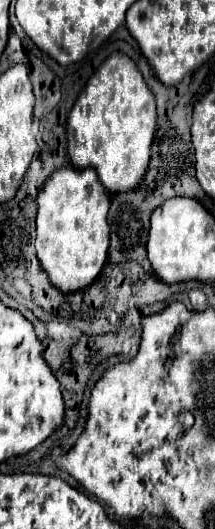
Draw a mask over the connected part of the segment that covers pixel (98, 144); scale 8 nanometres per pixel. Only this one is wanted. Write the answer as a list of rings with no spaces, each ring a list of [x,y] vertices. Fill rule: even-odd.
[[[113,52],[89,78],[87,86],[79,94],[79,98],[73,104],[73,110],[67,120],[67,152],[69,160],[75,168],[95,168],[99,174],[101,184],[117,194],[117,192],[129,192],[131,188],[137,188],[147,172],[149,158],[151,158],[151,144],[155,138],[155,122],[157,122],[157,110],[155,110],[155,96],[147,88],[137,64],[123,52]]]

